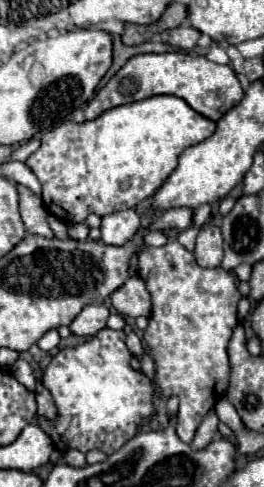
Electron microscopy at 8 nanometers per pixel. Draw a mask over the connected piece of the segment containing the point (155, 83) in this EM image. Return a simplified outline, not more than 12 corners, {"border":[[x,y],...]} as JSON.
{"border":[[176,51],[134,55],[86,121],[162,93],[218,121],[244,97],[230,65]]}

